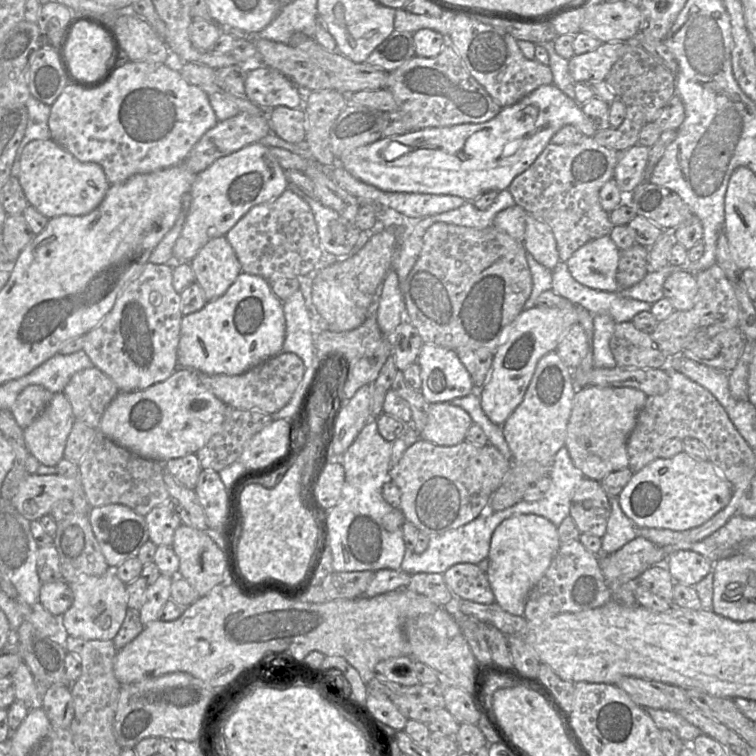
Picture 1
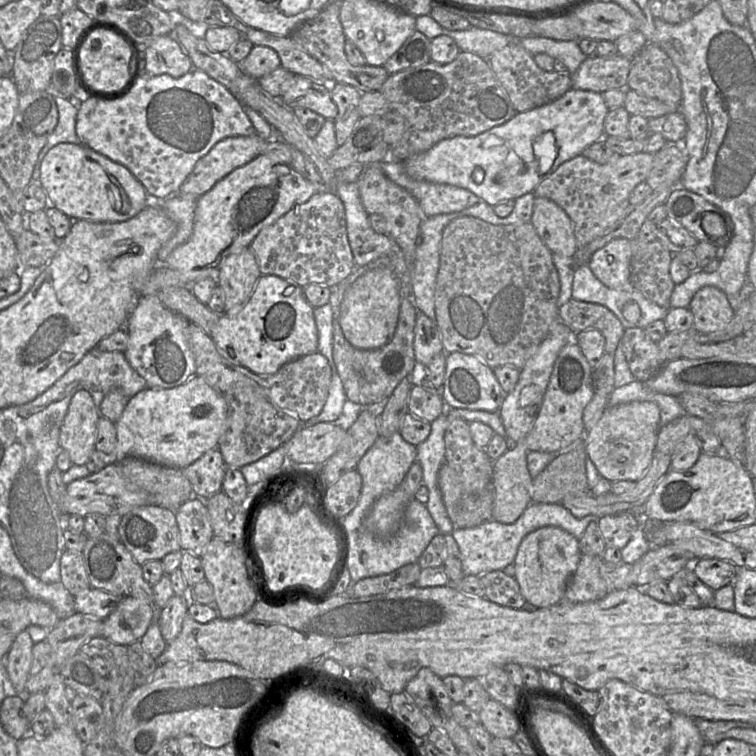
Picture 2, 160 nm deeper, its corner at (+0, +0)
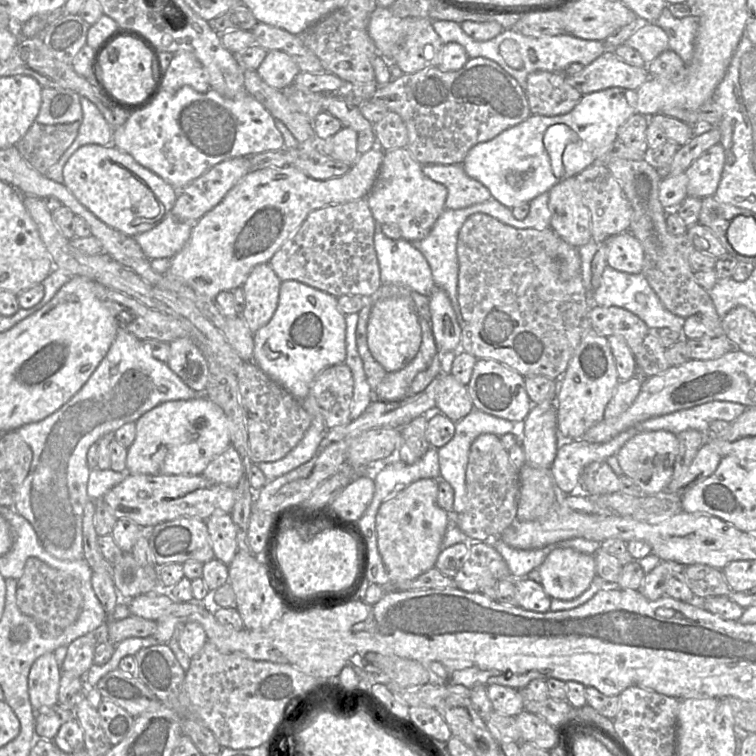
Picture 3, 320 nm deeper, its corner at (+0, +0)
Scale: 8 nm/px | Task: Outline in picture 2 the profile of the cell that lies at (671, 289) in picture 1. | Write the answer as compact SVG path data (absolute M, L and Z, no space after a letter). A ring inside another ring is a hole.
M705 286L693 296L689 310L694 316L694 331L710 334L724 330L735 310L728 296L714 286Z

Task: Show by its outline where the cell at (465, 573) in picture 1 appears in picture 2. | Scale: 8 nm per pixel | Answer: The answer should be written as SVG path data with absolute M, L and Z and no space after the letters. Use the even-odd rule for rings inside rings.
M496 570L482 574L480 581L485 589L485 598L502 606L514 609L529 609L513 576Z

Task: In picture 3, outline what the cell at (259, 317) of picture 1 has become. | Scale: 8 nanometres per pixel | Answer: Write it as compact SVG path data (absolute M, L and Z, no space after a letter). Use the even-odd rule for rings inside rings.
M285 280L281 282L278 305L271 320L253 333L253 363L302 404L314 425L325 426L314 398L309 395L310 386L325 368L344 364L347 354L346 329L345 314L339 310L336 296L295 280Z

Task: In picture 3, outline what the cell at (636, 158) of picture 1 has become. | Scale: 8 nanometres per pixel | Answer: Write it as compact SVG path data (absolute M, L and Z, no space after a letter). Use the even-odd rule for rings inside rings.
M721 144L705 151L700 158L687 168L688 196L697 198L713 197L719 186L727 153Z

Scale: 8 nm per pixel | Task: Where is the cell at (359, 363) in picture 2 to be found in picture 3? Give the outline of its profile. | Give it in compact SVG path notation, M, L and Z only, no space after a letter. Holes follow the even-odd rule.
M411 292L410 297L416 310L422 332L422 340L415 358L403 369L387 372L371 355L367 345L367 335L359 335L356 328L356 346L363 361L363 367L372 392L374 401L396 402L424 391L441 374L440 351L437 348L431 329L429 297L417 292Z

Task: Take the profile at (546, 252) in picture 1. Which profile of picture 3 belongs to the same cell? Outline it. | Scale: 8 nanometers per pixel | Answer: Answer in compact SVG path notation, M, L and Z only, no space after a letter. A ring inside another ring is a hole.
M575 176L563 180L549 191L550 228L565 242L582 247L591 240L591 216L584 204Z

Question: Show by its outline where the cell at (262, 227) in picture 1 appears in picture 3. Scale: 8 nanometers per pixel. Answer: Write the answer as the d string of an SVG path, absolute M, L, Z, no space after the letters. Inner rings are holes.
M365 198L314 210L268 264L281 281L295 280L336 297L374 297L383 285L374 247L376 227Z

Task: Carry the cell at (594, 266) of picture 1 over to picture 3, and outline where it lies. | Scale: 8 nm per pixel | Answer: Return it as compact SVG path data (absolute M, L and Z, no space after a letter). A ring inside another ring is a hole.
M629 230L607 239L606 263L609 267L620 272L639 274L643 262L643 247Z

